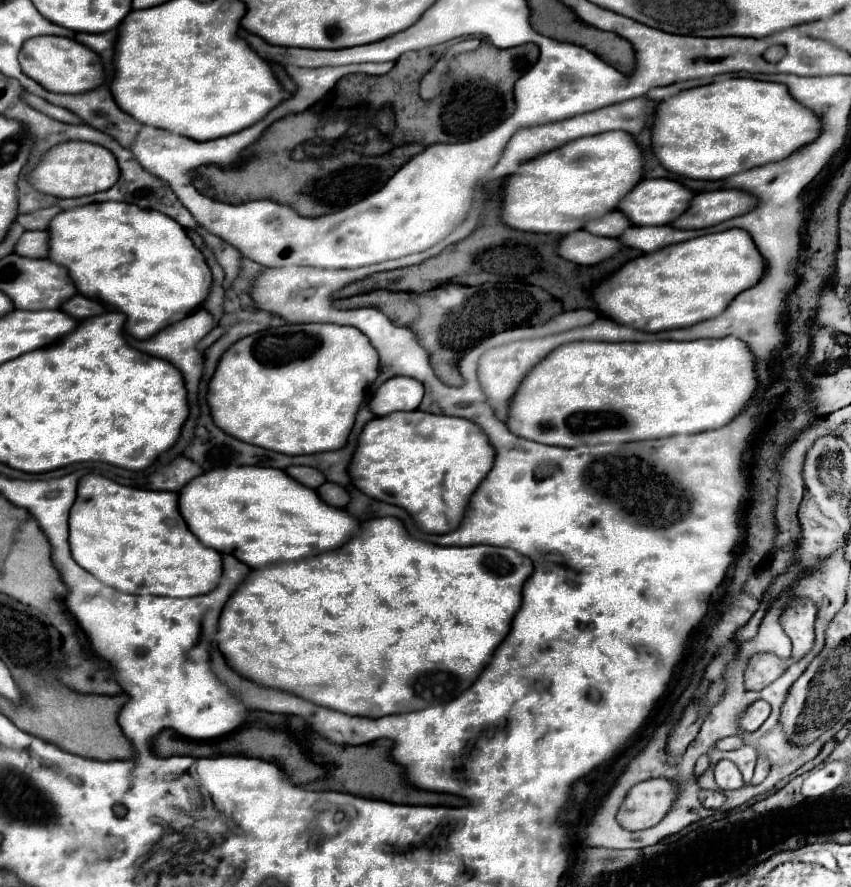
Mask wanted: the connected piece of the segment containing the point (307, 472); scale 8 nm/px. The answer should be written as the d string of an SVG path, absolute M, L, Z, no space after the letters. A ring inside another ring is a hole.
M288 467L286 473L290 473L302 485L308 485L312 489L318 489L320 485L326 483L326 477L318 469L314 469L314 467Z

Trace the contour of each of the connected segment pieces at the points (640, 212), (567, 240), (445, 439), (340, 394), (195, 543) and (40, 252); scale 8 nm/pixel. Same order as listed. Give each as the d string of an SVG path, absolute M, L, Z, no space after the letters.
M642 179L618 205L634 225L670 225L688 211L694 191L678 181Z
M582 229L566 235L558 247L560 257L578 265L596 265L616 257L620 251L622 251L622 243L618 239L590 235Z
M398 411L386 417L376 417L364 427L358 451L354 453L350 465L350 477L352 483L364 495L404 507L414 517L414 521L422 531L450 533L458 529L458 525L462 523L470 497L474 495L482 479L490 473L492 465L494 465L494 447L490 447L488 437L484 437L482 431L478 431L476 423L450 415L434 415L424 411L408 411L408 413Z
M332 323L282 325L244 337L222 355L208 385L208 405L212 409L214 423L240 441L284 455L336 451L348 443L356 413L378 375L378 353L358 329Z
M86 475L70 511L74 561L98 581L130 595L196 597L218 587L222 555L204 547L178 511L178 495L118 485L102 475Z
M26 231L20 241L16 243L16 253L22 257L34 257L34 259L44 259L48 257L48 231Z

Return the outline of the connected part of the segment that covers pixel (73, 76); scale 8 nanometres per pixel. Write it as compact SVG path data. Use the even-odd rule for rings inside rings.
M34 37L26 41L20 51L20 65L30 79L54 93L76 95L82 91L92 91L98 87L98 83L104 83L104 67L98 55L94 55L94 51L88 47L82 47L82 43L76 39L68 37Z

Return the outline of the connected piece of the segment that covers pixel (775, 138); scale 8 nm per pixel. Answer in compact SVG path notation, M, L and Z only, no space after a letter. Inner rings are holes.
M726 79L682 91L660 103L652 129L652 149L672 173L720 181L766 163L776 163L822 135L820 117L794 101L788 87L756 79Z

